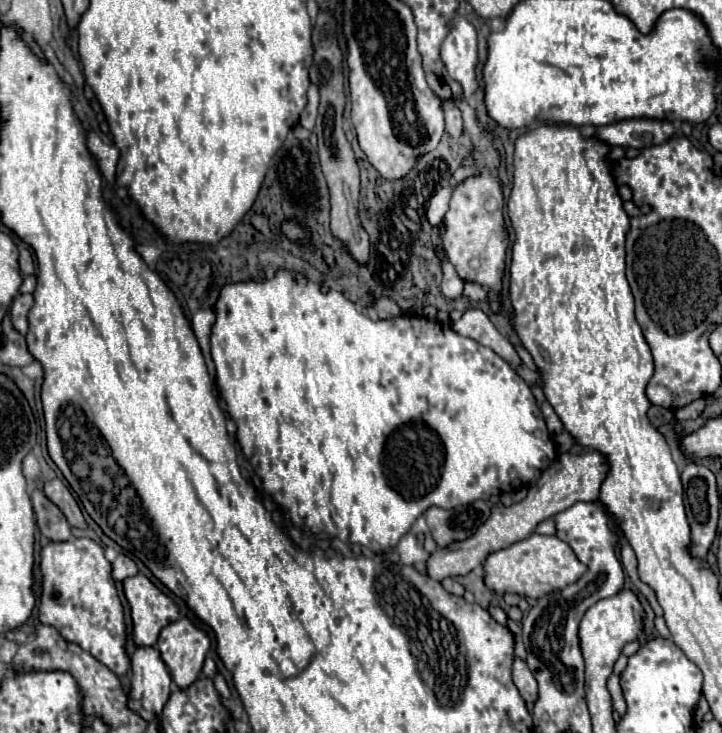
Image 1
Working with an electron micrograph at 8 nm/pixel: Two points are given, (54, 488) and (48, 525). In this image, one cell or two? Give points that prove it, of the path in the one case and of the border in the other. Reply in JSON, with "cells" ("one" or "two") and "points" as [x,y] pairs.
{"cells":"two","points":[[42,488],[44,494],[61,509],[73,529]]}

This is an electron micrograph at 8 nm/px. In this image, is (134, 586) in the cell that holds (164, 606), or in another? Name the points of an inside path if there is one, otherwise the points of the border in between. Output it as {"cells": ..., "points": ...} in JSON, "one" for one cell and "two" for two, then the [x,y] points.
{"cells":"one","points":[[152,594]]}

